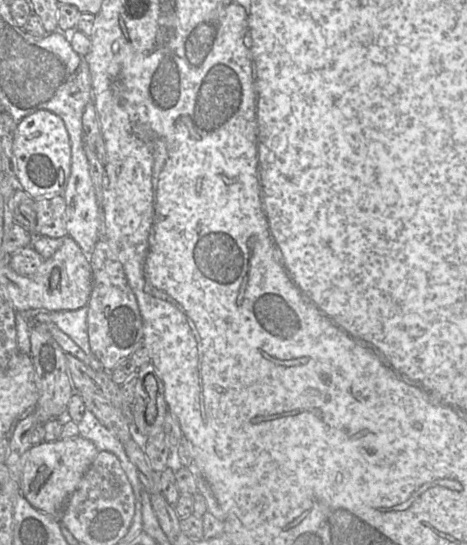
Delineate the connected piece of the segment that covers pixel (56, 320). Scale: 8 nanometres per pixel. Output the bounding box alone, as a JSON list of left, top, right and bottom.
[49,305,95,358]

